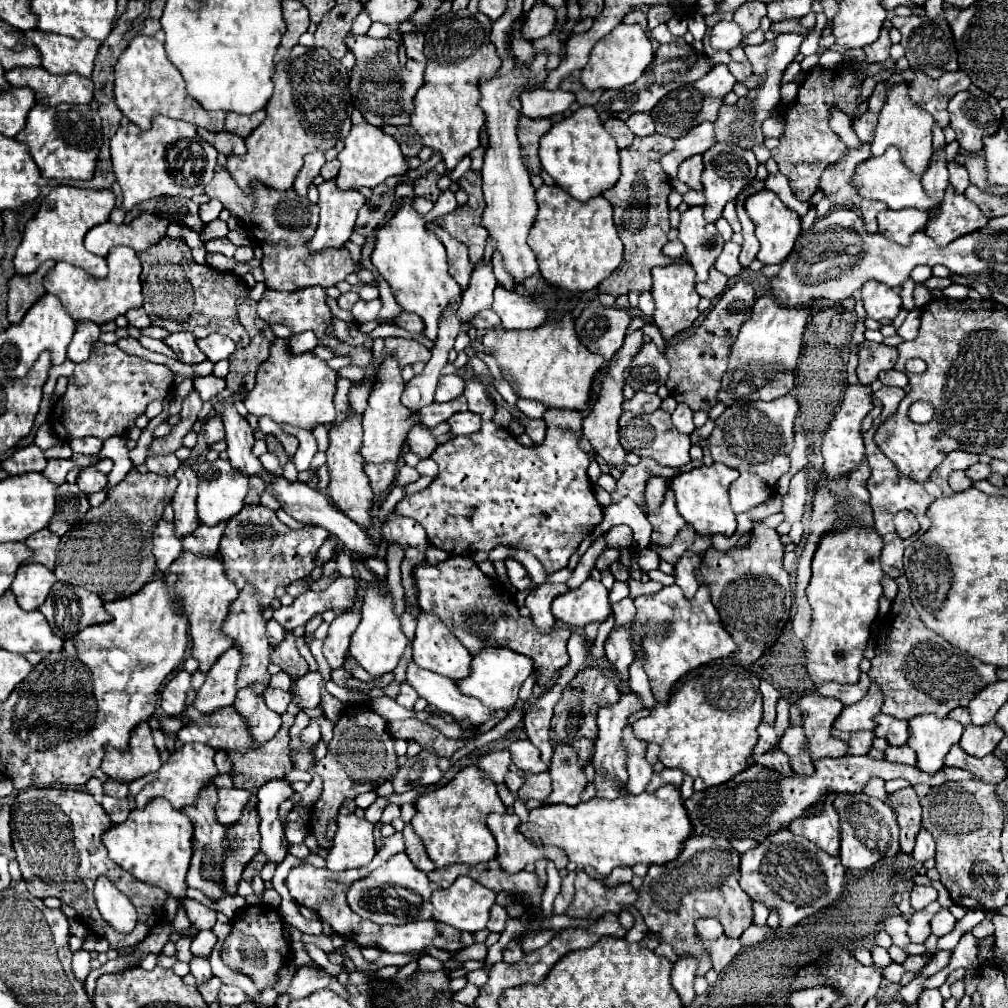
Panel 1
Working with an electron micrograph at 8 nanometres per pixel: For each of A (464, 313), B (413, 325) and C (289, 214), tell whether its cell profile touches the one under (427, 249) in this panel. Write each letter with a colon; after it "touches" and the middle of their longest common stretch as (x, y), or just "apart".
A: touches (460, 300)
B: touches (417, 315)
C: apart

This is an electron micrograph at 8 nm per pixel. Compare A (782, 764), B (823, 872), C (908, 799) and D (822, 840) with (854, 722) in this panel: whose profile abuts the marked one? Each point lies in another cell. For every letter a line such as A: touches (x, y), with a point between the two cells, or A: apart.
A: apart
B: apart
C: apart
D: apart

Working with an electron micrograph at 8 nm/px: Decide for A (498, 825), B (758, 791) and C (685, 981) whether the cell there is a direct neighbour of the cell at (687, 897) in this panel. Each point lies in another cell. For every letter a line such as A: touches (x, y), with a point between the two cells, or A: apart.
A: apart
B: touches (712, 837)
C: touches (694, 958)

